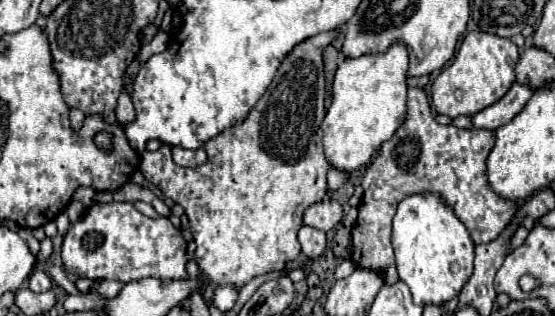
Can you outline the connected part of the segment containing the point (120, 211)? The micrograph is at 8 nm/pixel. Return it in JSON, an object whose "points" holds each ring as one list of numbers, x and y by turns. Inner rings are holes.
{"points":[[93,203,87,213,71,225,63,239,61,257,67,273,93,281,119,279,137,281,143,277,183,279,185,271,185,239,165,217,149,219,135,209,133,203]]}

